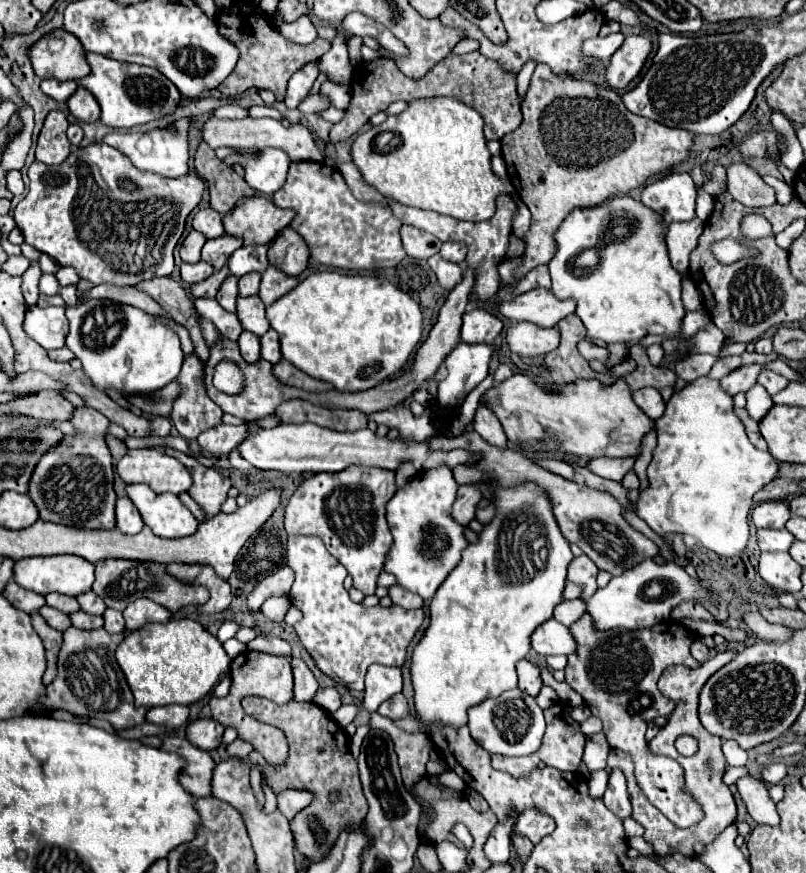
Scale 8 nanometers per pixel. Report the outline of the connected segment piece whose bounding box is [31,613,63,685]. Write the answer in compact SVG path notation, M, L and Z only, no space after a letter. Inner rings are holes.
M33 613L31 617L33 617L33 627L39 633L39 637L43 639L43 645L45 645L45 651L47 651L47 671L43 675L43 683L49 685L57 677L57 653L61 649L63 633L49 627L39 613Z

